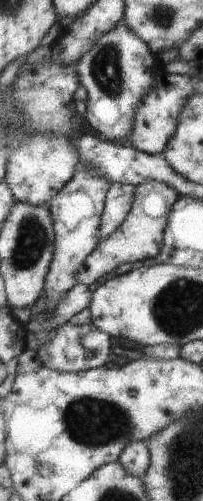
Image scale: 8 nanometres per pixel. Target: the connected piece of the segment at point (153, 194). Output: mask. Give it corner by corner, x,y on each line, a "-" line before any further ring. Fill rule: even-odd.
149,180
145,184
139,184
136,187
136,202
131,216
127,218
127,222
123,224
121,230
109,238
104,238
95,253
91,254
87,263
83,264
78,275
78,283
93,286
95,282
109,276
111,272
115,272
123,264
143,262
143,260
160,256
164,248
167,224
170,220
169,215
179,198
179,192
165,182

